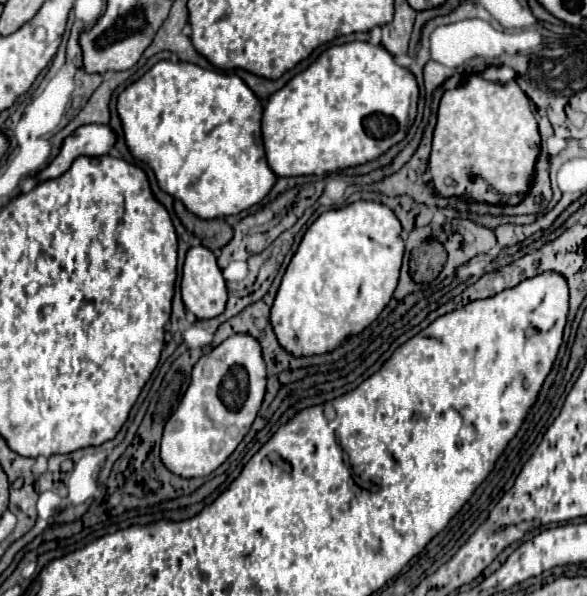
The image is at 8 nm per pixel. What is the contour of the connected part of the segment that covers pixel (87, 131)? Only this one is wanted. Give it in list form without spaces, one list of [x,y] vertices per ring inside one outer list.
[[[82,125],[62,141],[58,155],[36,177],[38,181],[60,177],[70,169],[76,157],[106,155],[112,149],[114,141],[116,141],[116,135],[108,125]]]

